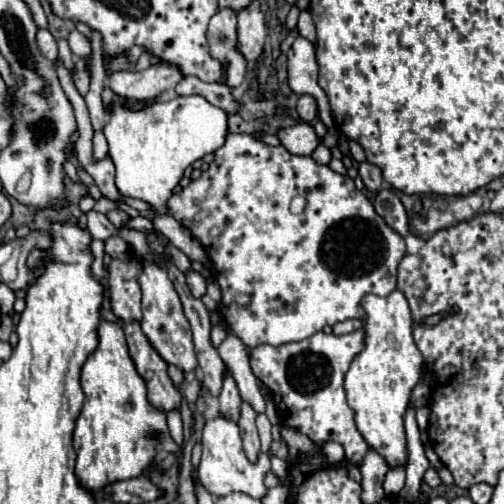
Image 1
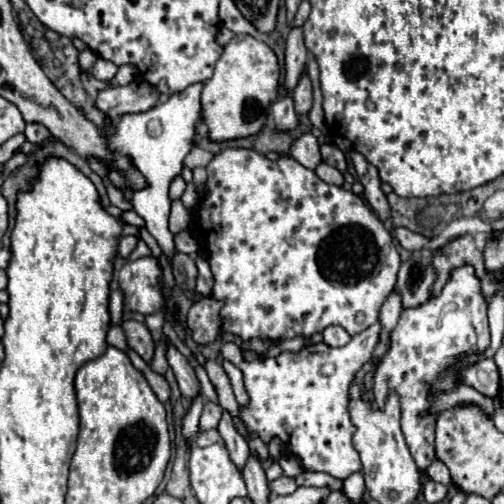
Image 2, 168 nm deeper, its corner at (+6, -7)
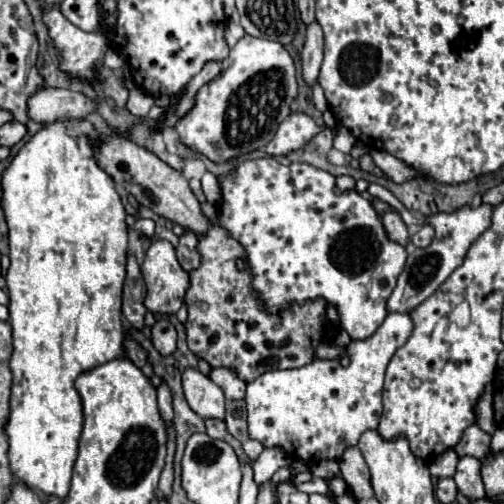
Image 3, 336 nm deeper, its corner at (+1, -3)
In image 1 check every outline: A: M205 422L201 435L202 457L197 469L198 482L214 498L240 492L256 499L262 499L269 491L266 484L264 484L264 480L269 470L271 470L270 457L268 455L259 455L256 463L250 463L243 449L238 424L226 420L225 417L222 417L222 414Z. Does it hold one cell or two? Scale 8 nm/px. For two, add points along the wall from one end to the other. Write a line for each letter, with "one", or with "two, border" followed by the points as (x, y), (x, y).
A: one

